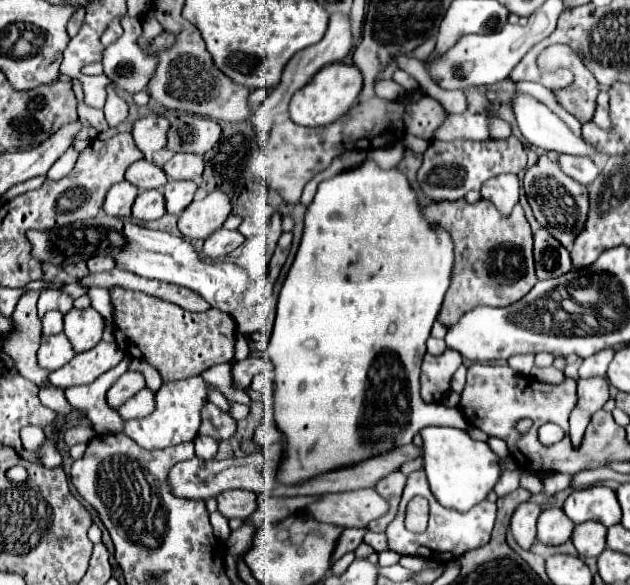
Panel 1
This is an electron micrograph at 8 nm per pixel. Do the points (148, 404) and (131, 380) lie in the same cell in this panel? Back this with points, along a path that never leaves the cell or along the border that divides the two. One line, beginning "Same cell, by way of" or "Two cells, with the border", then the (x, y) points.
Two cells, with the border (118, 411), (119, 407), (128, 401), (128, 398), (133, 398), (134, 394), (137, 394), (145, 387)

